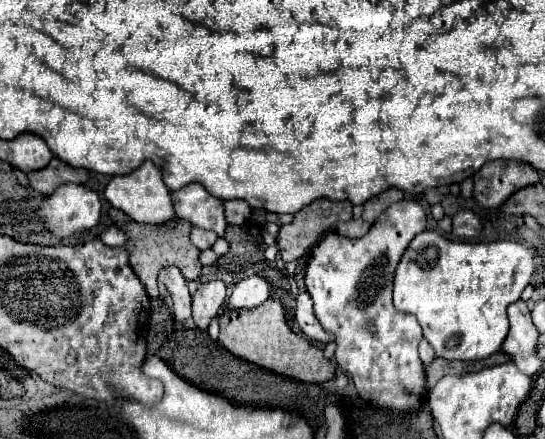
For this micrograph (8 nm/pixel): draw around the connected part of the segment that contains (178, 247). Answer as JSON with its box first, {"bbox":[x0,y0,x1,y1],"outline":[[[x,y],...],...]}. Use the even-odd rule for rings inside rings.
{"bbox":[108,208,202,298],"outline":[[[110,208],[108,216],[128,236],[128,242],[124,244],[124,248],[128,250],[130,266],[138,274],[138,278],[142,280],[150,298],[158,298],[156,278],[158,278],[158,272],[166,266],[178,266],[186,280],[198,280],[200,278],[200,272],[202,272],[202,264],[200,264],[200,258],[198,258],[200,250],[194,248],[194,244],[190,242],[190,230],[192,230],[190,222],[178,218],[178,220],[172,220],[172,222],[160,226],[160,228],[158,226],[146,226],[146,224],[134,222],[130,216],[126,216],[118,208]]]}

